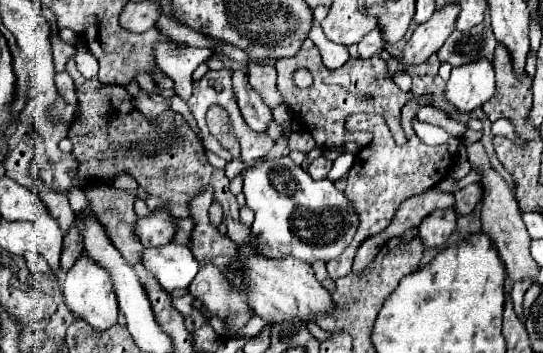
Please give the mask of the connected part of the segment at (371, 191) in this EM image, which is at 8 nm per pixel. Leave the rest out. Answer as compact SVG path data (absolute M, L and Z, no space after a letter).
M424 97L406 103L406 107L404 107L404 129L406 129L408 141L402 147L398 147L394 143L390 129L380 115L358 113L358 115L352 115L350 119L346 120L346 128L349 131L354 132L355 129L368 128L374 133L374 139L370 141L370 145L366 145L356 155L356 161L354 161L352 169L348 171L344 193L350 199L350 203L354 203L354 211L358 211L360 223L358 223L358 231L354 235L354 243L350 243L350 247L346 247L346 251L338 259L332 259L326 263L328 275L332 279L344 277L352 271L352 261L354 261L354 255L356 255L360 243L372 235L382 233L390 225L390 221L392 221L392 217L398 211L402 201L406 201L408 197L414 197L416 193L424 193L424 191L432 189L454 167L454 157L448 153L446 147L424 145L412 129L412 123L410 123L412 117L416 115L418 107L422 107L426 103L428 103L428 99L424 99Z

